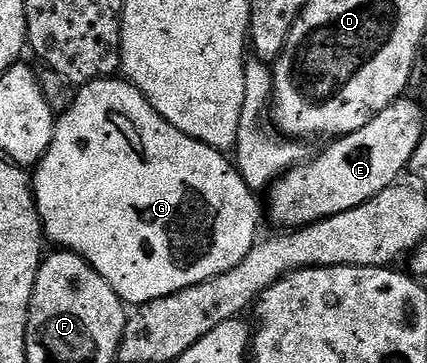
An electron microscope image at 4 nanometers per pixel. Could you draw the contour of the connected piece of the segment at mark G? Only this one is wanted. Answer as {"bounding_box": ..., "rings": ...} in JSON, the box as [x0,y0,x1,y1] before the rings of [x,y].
{"bounding_box":[33,78,261,306],"rings":[[[108,78],[105,80],[95,80],[91,84],[84,84],[75,93],[75,101],[68,106],[64,112],[58,113],[55,121],[55,133],[51,139],[49,150],[39,159],[39,163],[33,168],[33,187],[35,190],[35,201],[39,207],[39,216],[43,219],[43,235],[48,241],[55,243],[54,247],[59,250],[75,252],[85,262],[89,262],[89,266],[93,270],[97,270],[97,274],[101,274],[105,278],[105,282],[109,282],[109,286],[113,286],[113,290],[127,306],[138,306],[148,304],[157,298],[165,298],[169,294],[177,294],[181,290],[185,290],[189,286],[197,286],[201,282],[205,282],[209,278],[217,278],[221,274],[225,274],[229,270],[233,270],[233,266],[237,266],[237,262],[241,262],[245,258],[245,254],[249,254],[249,250],[257,243],[259,232],[259,216],[261,220],[261,204],[255,201],[256,193],[252,188],[243,181],[238,167],[224,153],[219,152],[213,146],[205,146],[205,142],[197,142],[197,138],[189,138],[189,134],[181,134],[181,130],[177,130],[177,126],[173,126],[166,118],[160,114],[156,108],[149,103],[141,94],[141,90],[137,90],[134,86],[123,78]]]}

